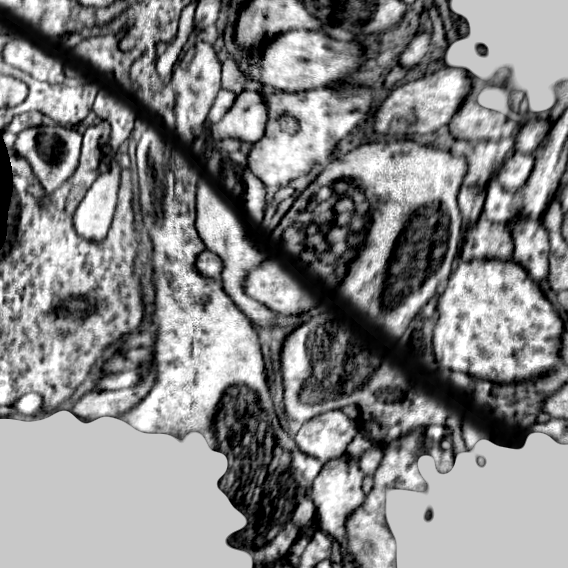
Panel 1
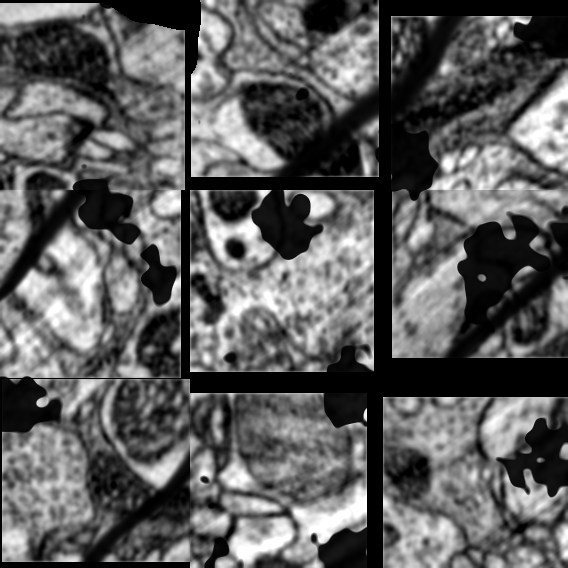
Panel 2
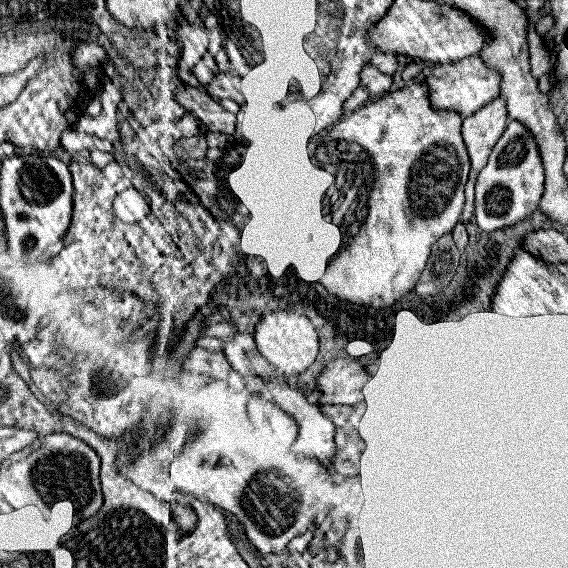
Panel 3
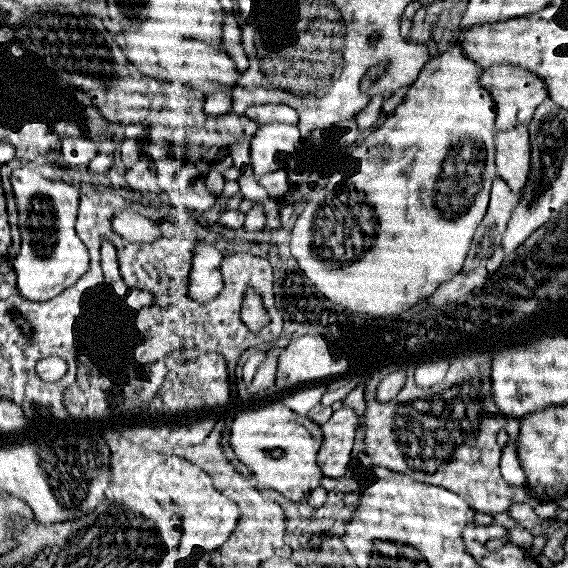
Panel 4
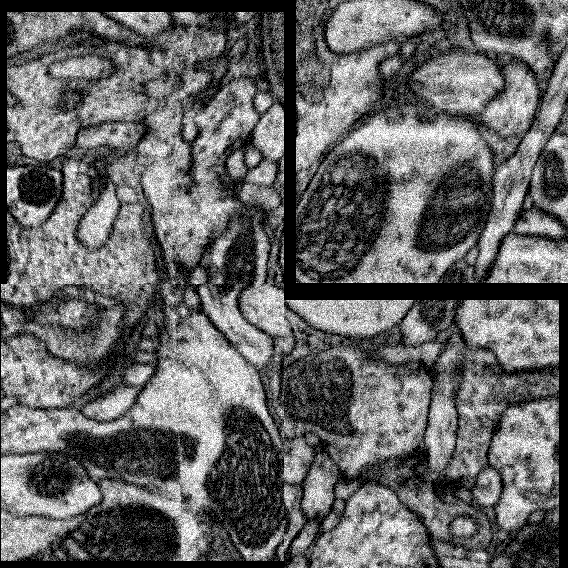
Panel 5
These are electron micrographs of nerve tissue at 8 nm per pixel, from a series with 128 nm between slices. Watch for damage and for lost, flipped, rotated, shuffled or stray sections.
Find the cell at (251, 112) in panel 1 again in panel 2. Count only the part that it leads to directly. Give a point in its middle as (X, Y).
(258, 537)

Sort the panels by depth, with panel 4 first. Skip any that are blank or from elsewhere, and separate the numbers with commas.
4, 2, 3, 5, 1

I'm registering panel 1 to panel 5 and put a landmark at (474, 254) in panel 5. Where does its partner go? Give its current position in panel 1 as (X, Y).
(441, 288)

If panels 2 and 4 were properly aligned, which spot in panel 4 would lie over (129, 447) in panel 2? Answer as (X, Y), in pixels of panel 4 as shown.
(314, 271)

